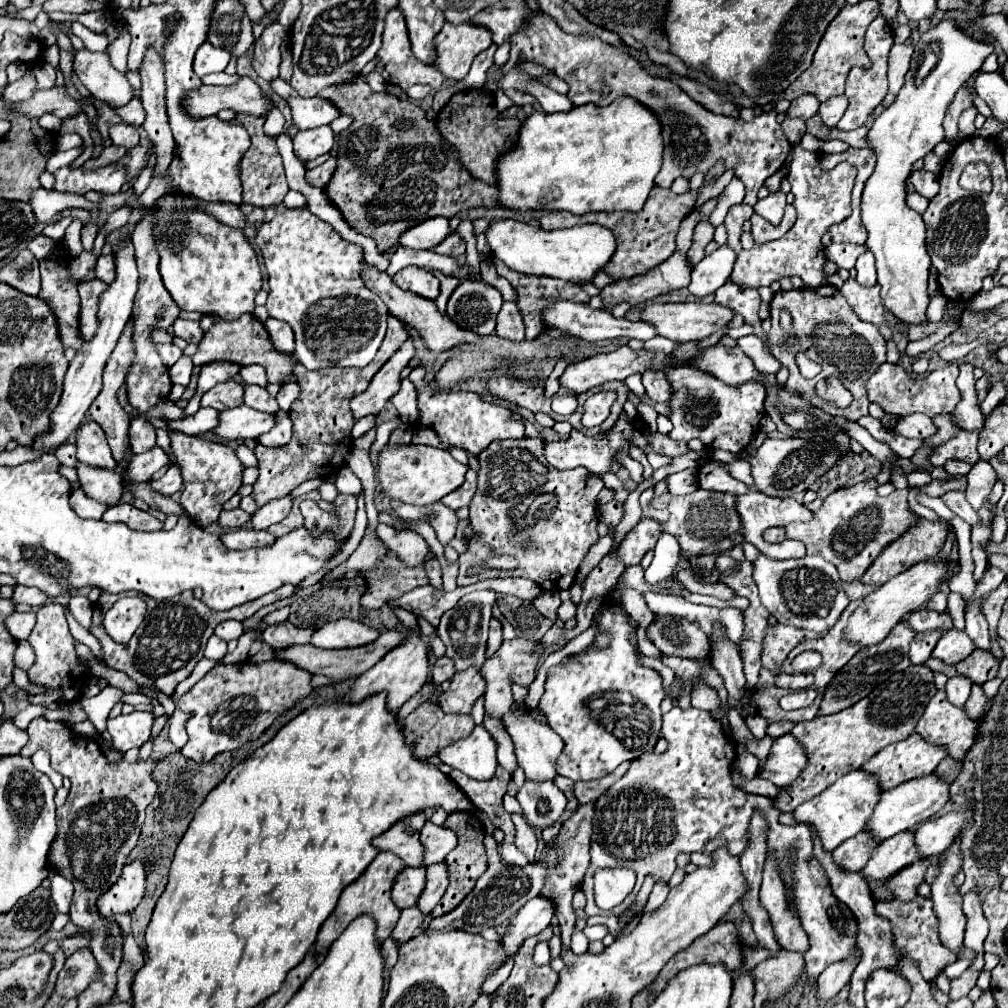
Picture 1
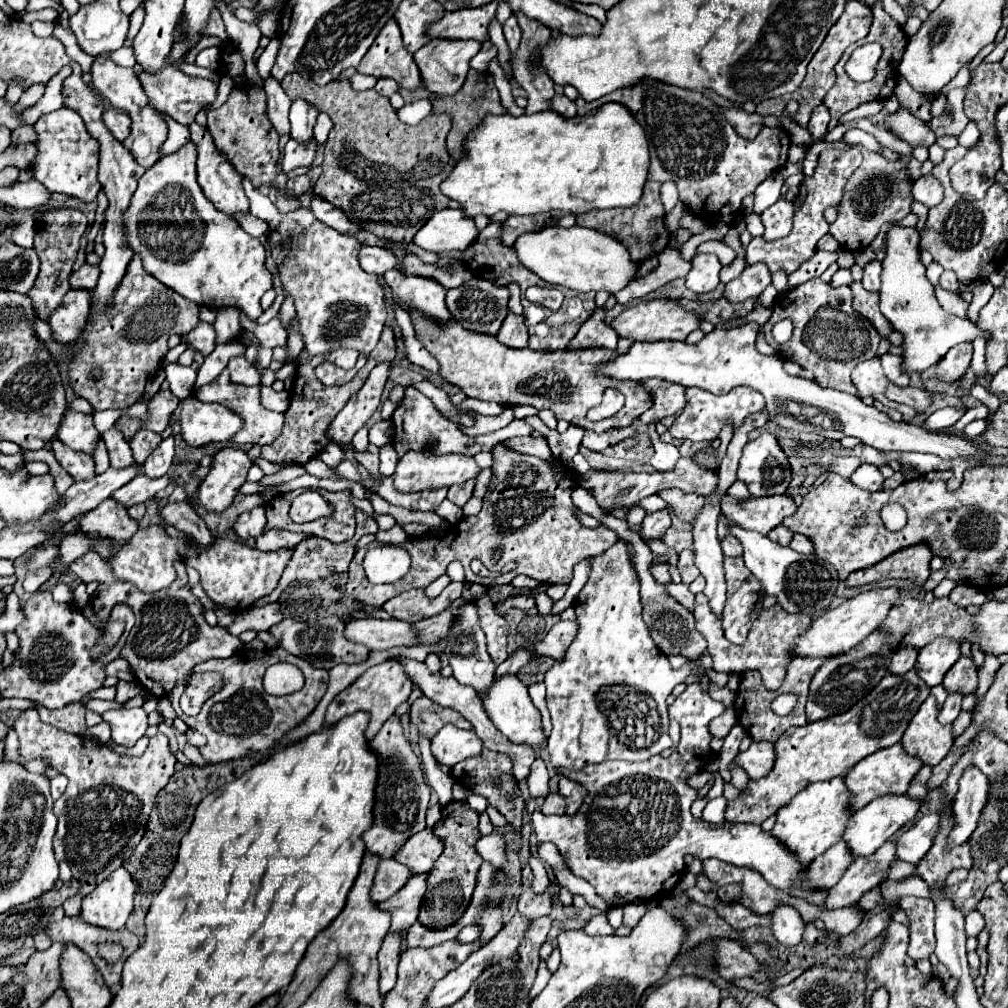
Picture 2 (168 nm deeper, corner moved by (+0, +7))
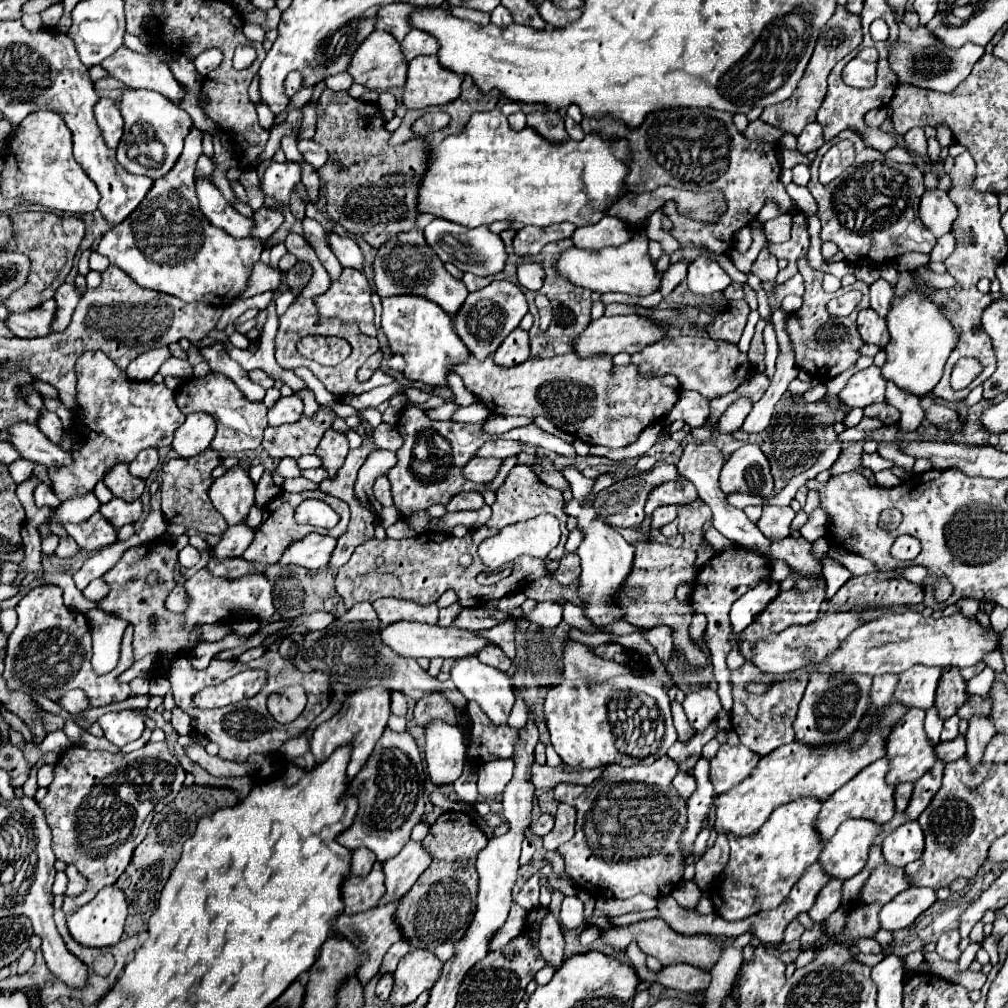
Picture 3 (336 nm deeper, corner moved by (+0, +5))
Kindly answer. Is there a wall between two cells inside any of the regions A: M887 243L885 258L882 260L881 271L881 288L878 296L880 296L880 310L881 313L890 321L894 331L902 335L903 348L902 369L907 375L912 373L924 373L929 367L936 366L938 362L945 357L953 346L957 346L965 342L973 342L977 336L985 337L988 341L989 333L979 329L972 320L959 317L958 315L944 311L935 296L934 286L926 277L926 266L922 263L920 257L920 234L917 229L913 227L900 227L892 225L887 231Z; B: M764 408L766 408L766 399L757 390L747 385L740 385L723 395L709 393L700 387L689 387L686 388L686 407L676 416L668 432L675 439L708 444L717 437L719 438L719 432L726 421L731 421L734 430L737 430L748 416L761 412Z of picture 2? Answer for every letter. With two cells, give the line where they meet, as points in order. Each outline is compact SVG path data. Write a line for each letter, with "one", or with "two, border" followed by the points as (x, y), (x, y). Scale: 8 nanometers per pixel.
A: one
B: one

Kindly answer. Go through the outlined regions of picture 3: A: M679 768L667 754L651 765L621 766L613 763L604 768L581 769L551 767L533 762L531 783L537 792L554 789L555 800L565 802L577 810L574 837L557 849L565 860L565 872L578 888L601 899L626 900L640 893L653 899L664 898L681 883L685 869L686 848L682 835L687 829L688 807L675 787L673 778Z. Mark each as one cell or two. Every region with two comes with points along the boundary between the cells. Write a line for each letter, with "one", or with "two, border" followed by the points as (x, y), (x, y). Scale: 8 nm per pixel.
A: two, border (604, 768), (588, 784), (561, 781), (554, 788)

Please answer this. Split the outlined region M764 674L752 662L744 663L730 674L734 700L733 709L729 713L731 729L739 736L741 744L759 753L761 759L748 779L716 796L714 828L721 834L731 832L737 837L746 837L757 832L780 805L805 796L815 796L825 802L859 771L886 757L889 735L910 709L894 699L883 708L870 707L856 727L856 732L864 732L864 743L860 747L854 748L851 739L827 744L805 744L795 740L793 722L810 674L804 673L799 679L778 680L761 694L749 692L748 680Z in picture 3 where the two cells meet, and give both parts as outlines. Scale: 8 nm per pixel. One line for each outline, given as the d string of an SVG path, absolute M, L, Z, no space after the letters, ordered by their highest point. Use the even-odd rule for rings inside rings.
M752 662L744 663L740 669L732 671L730 674L734 700L733 709L729 713L731 729L739 736L741 744L761 756L768 755L777 747L782 747L795 740L793 722L797 717L799 702L801 702L810 678L810 674L804 673L803 677L799 679L785 679L771 683L764 693L749 692L747 689L748 680L764 676L764 674Z
M894 699L883 708L870 707L856 727L856 732L864 732L864 743L857 748L852 746L851 739L827 744L805 744L793 740L792 743L777 747L768 755L761 756L760 763L748 779L716 796L715 830L721 834L731 832L737 837L746 837L757 832L784 803L805 796L815 796L825 802L834 791L851 781L859 771L886 757L889 735L909 709L910 707Z

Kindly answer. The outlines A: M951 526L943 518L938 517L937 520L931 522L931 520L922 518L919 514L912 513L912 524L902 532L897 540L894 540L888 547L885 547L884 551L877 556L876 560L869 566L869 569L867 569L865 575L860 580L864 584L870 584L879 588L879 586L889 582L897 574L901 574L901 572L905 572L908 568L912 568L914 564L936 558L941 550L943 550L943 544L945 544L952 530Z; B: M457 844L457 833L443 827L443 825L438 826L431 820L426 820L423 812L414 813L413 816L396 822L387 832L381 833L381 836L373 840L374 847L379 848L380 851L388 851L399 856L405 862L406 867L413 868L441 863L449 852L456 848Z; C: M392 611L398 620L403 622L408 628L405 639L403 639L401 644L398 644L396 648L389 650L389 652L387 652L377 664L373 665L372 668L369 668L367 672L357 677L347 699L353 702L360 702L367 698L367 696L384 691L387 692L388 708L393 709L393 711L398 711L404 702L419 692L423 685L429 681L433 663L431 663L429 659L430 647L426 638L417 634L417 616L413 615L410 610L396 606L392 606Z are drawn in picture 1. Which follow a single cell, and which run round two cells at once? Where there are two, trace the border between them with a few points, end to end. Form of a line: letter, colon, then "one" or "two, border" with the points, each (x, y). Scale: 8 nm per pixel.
A: one
B: two, border (426, 820), (420, 829), (419, 837), (425, 849), (422, 859), (424, 866)
C: one

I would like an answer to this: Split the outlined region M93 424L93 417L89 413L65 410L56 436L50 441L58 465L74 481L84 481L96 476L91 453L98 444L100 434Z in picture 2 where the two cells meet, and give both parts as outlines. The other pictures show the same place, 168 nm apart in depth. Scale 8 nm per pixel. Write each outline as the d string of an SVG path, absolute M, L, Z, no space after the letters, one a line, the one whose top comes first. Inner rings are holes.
M65 410L55 438L74 451L91 454L100 439L93 424L93 417L89 413Z
M59 439L50 441L51 450L58 461L58 465L66 471L74 481L84 481L95 477L94 459L89 453L74 451L61 443Z

